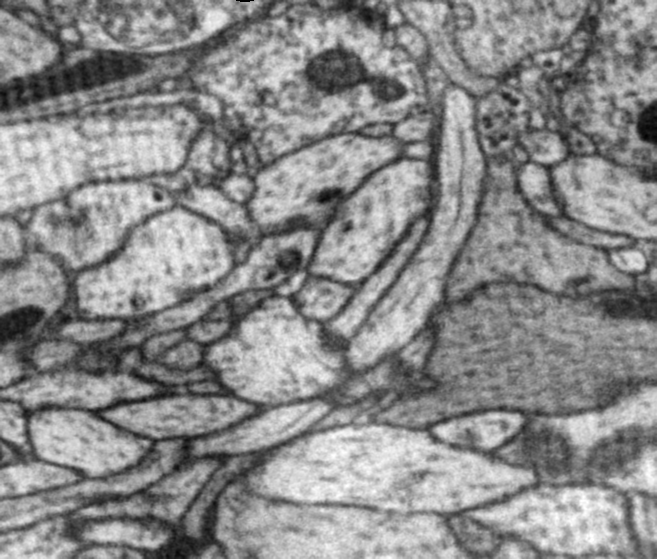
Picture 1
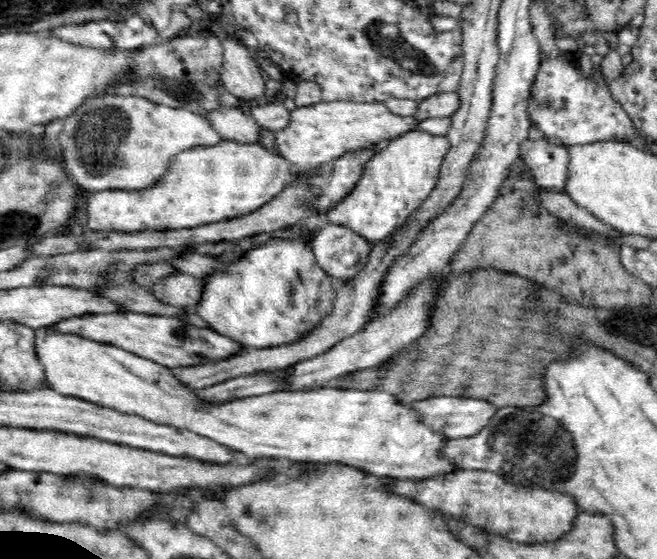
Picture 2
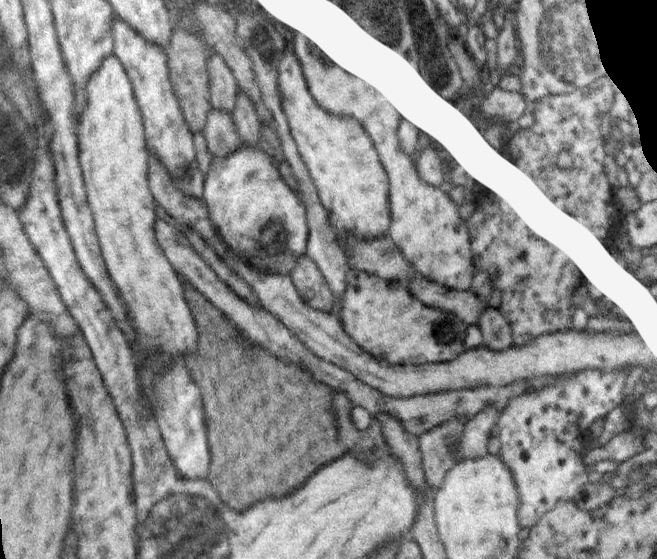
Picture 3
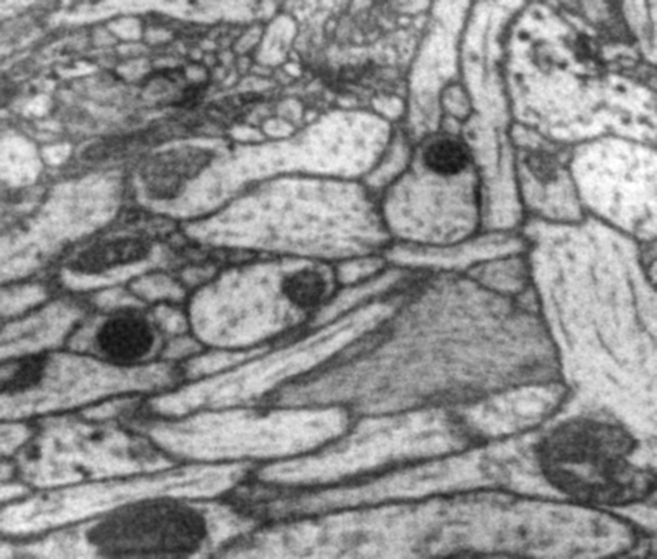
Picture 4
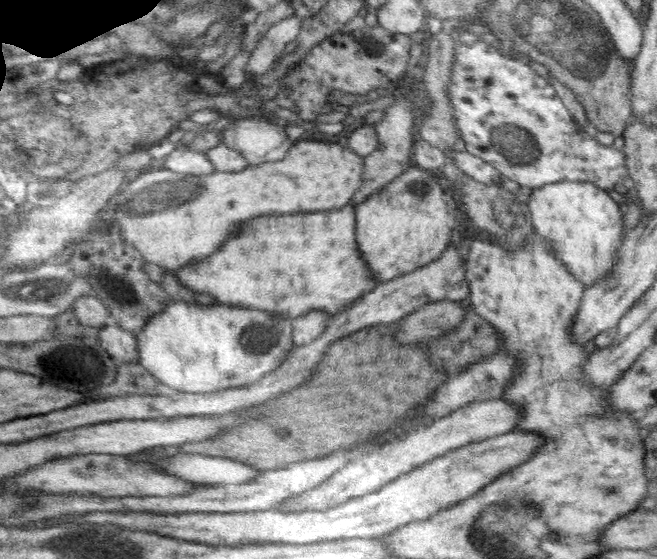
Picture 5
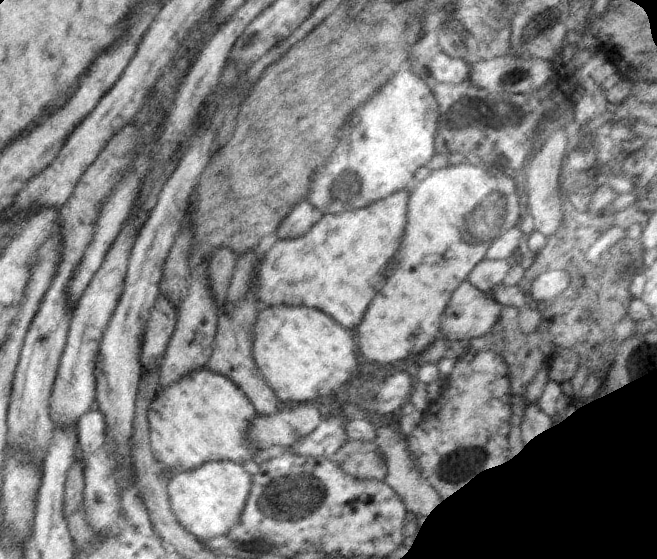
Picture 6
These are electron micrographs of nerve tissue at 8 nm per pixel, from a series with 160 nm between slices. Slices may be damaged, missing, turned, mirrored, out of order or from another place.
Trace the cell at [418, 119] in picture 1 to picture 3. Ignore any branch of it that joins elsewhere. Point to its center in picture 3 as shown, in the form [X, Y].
[495, 331]

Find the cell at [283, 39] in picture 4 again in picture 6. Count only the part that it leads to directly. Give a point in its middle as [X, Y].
[533, 428]

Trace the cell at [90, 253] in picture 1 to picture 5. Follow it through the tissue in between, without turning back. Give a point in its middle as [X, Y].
[168, 218]

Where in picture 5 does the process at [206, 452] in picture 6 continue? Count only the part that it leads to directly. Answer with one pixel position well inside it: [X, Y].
[543, 522]

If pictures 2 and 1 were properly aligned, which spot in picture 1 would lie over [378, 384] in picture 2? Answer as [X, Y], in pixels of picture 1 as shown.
[364, 414]

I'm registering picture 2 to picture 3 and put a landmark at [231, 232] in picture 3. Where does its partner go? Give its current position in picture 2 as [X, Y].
[259, 323]

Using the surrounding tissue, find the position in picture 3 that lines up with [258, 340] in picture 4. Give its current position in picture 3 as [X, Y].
[224, 198]

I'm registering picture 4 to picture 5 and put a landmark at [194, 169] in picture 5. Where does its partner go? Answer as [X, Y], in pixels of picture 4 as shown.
[232, 132]

